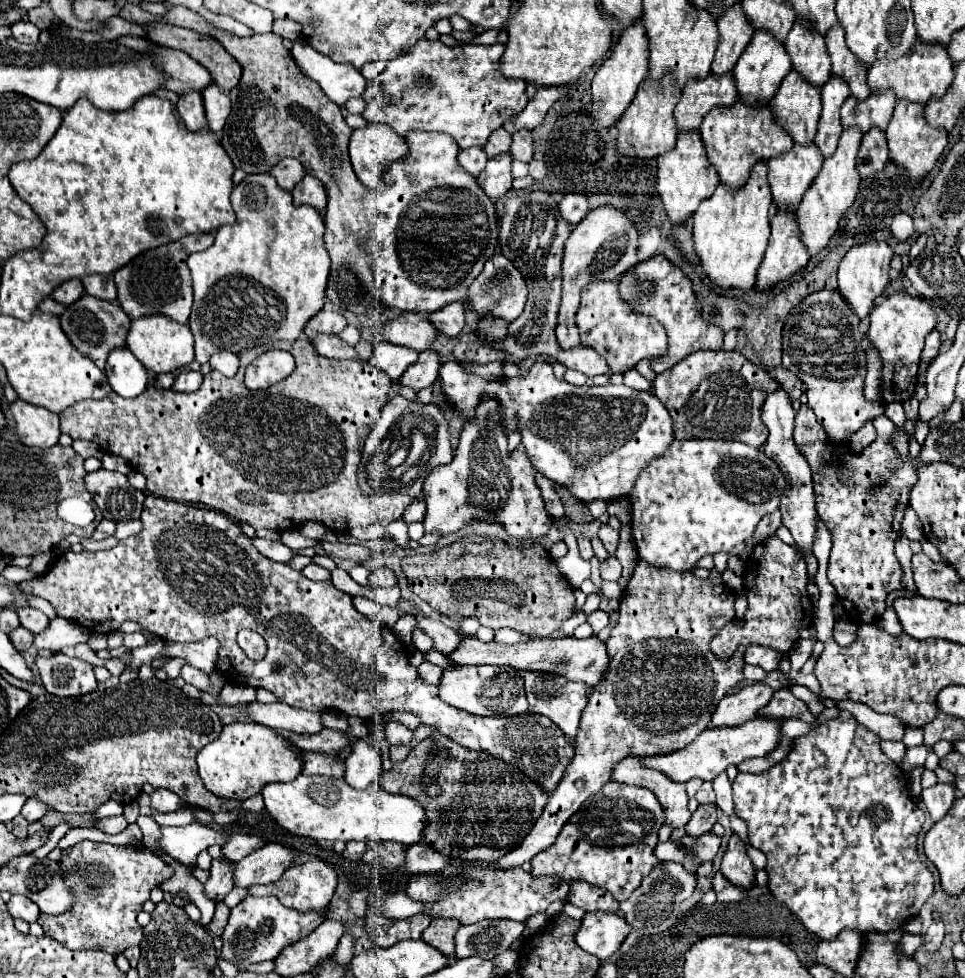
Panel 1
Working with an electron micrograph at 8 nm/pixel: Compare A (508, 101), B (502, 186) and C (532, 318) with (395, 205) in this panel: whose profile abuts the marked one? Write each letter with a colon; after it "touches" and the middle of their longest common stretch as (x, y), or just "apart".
A: touches (438, 132)
B: touches (484, 191)
C: touches (498, 235)

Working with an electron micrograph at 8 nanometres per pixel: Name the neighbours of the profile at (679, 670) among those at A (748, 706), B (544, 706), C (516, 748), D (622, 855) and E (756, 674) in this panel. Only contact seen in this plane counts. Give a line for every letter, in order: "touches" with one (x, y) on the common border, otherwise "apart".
A: touches (715, 707)
B: touches (580, 716)
C: touches (566, 767)
D: touches (568, 820)
E: touches (743, 670)

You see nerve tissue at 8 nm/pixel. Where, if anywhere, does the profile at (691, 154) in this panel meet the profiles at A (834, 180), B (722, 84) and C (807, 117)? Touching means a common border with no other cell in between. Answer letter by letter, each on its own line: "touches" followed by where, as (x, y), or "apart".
A: apart
B: touches (689, 131)
C: apart

